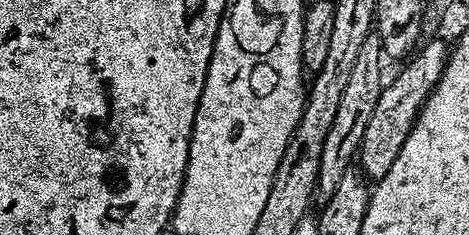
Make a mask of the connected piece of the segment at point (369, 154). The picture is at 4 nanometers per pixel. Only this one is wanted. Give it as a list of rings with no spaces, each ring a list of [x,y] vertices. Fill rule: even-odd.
[[[431,39],[425,43],[400,66],[404,67],[392,79],[390,76],[377,100],[377,105],[374,106],[374,112],[370,115],[357,154],[358,170],[368,180],[378,181],[385,177],[385,173],[389,173],[393,161],[397,161],[397,153],[401,153],[401,145],[405,145],[405,137],[409,137],[417,121],[420,109],[431,96],[437,81],[443,76],[449,54],[448,44],[443,44],[439,39]]]

